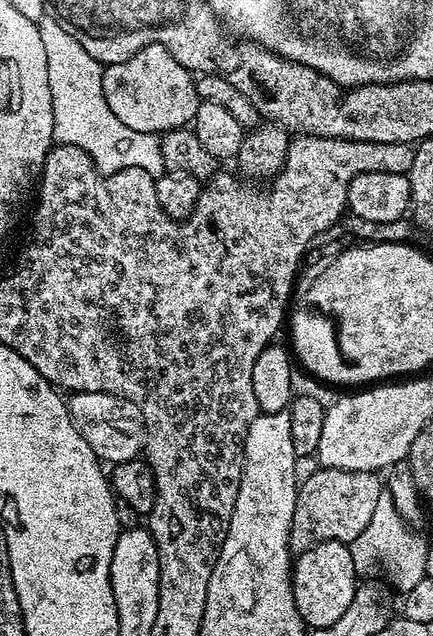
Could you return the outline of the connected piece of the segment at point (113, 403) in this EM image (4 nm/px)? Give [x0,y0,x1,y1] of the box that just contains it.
[66,391,146,465]

